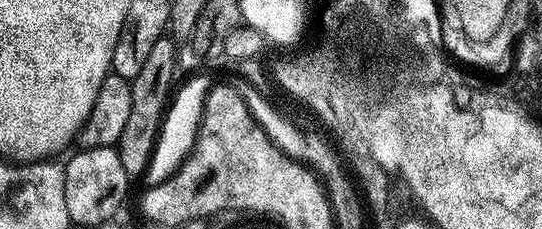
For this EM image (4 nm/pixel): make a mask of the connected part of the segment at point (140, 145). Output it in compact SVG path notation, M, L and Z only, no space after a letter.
M162 36L159 40L155 40L155 48L151 48L147 61L143 63L143 68L139 71L139 76L135 76L131 80L133 83L131 113L128 116L127 124L123 127L123 136L119 136L116 150L123 168L133 180L140 179L148 168L158 130L166 112L167 95L165 96L165 90L172 91L175 86L173 73L177 70L177 54L174 49L176 47L172 37Z

